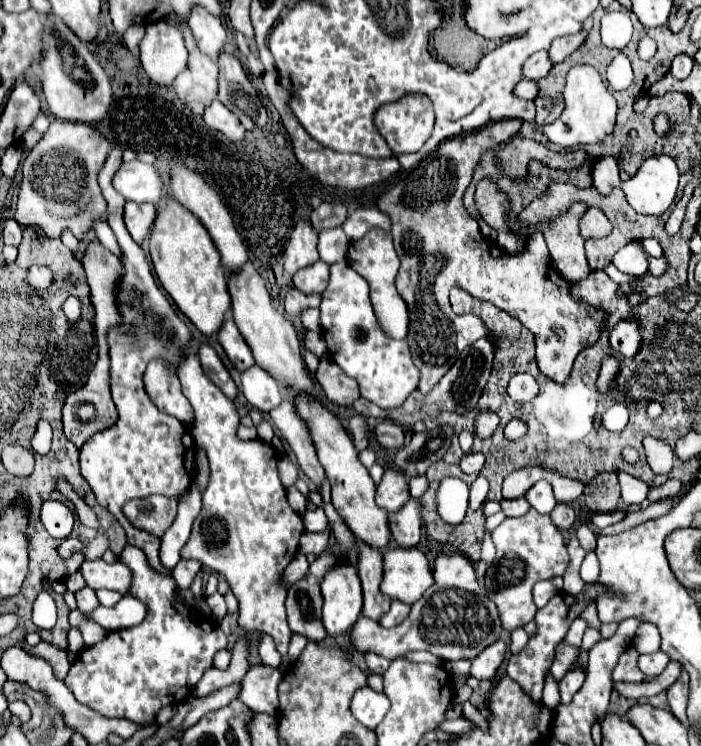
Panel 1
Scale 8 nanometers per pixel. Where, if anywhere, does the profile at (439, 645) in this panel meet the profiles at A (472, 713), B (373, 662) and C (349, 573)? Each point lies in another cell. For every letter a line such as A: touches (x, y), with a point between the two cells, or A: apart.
A: apart
B: touches (380, 655)
C: touches (355, 623)

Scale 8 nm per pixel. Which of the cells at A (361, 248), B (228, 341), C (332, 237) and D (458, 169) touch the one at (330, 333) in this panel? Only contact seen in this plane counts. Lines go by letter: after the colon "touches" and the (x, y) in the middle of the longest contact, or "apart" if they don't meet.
A: touches (371, 303)
B: apart
C: touches (338, 262)
D: touches (413, 363)

